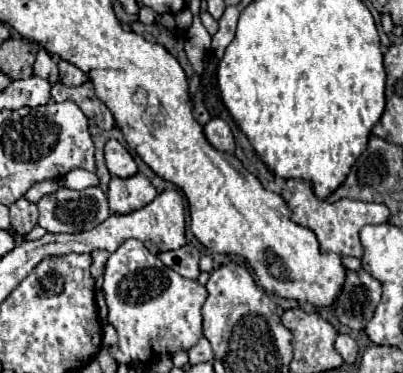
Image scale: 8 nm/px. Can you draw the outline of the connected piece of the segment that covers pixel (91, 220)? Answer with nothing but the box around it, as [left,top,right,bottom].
[39,188,109,232]

